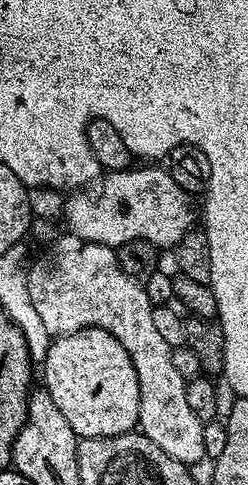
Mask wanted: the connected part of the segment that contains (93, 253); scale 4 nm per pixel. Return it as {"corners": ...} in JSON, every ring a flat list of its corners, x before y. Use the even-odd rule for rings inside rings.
{"corners":[[73,235,58,237,38,257,34,266,29,266,26,274,28,294,32,304,36,307,36,314,40,317,45,330,51,338,62,337,66,333,75,333,80,329,96,328,111,333,128,351,132,359,132,367,136,367,136,375,140,383,140,415,138,425,141,432,146,434,160,451,164,451,181,465,194,467,198,460,206,457,204,451,203,421,198,418,196,411,188,407,186,394,187,378,176,371,172,363,172,347,164,343,164,338,156,331,152,324,152,311,143,282,137,277,130,277,120,267,118,254,111,246,101,245,92,241,85,241]]}

